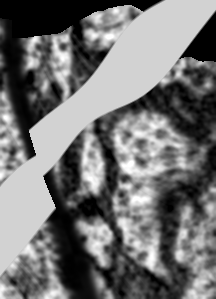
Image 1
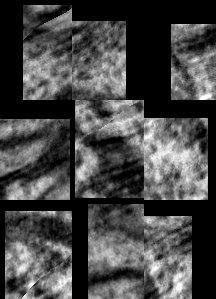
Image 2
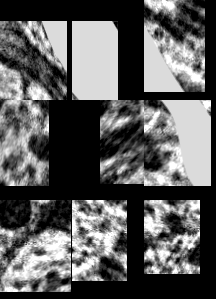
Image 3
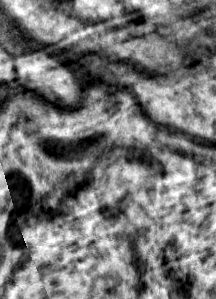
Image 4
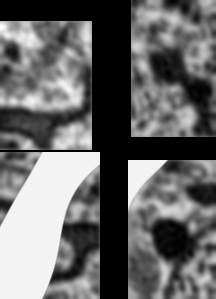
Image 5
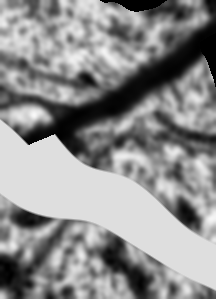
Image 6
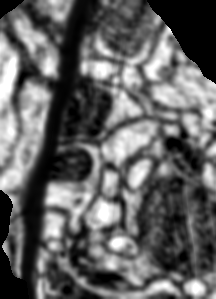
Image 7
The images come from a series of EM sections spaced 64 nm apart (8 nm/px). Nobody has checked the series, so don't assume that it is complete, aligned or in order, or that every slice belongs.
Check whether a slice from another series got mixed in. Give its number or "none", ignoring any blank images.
7

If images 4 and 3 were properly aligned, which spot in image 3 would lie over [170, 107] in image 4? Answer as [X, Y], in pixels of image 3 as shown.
[195, 79]

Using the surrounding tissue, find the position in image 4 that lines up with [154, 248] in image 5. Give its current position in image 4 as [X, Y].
[4, 231]

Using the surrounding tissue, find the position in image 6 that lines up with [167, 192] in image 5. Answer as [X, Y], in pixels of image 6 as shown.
[5, 224]

